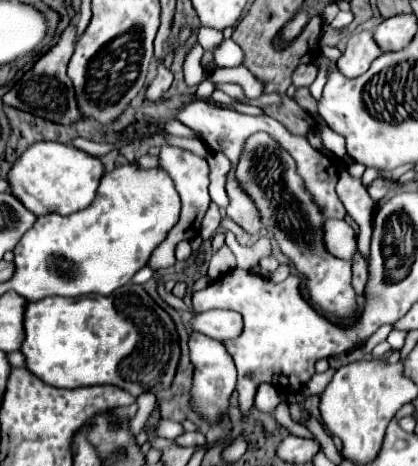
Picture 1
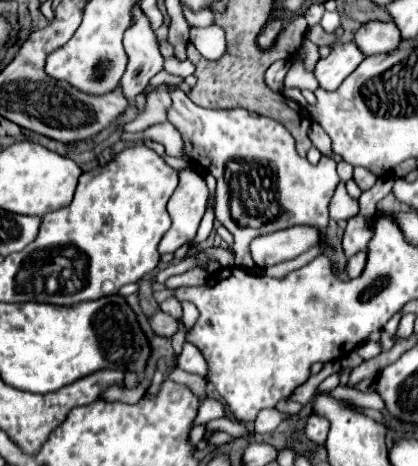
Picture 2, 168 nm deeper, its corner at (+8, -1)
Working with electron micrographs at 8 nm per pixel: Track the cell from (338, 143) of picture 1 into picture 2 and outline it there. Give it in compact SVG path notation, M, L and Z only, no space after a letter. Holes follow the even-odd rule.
M312 124L310 126L310 140L312 140L312 144L324 154L324 156L330 156L330 158L334 158L334 160L338 160L338 156L332 152L332 140L330 140L330 136L320 128L320 124Z

